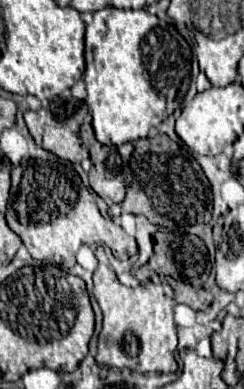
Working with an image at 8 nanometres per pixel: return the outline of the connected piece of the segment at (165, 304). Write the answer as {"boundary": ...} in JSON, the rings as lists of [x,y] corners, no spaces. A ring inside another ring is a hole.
{"boundary":[[[103,247],[95,249],[99,267],[93,273],[93,285],[95,285],[93,295],[103,311],[103,329],[99,333],[97,343],[97,361],[101,365],[131,369],[139,373],[177,371],[177,363],[173,357],[178,345],[177,326],[173,321],[175,301],[165,295],[163,285],[155,285],[167,283],[161,281],[162,275],[148,274],[148,267],[144,265],[135,272],[135,282],[128,285],[128,279],[117,279],[105,254]],[[141,283],[145,285],[139,285]]]}

